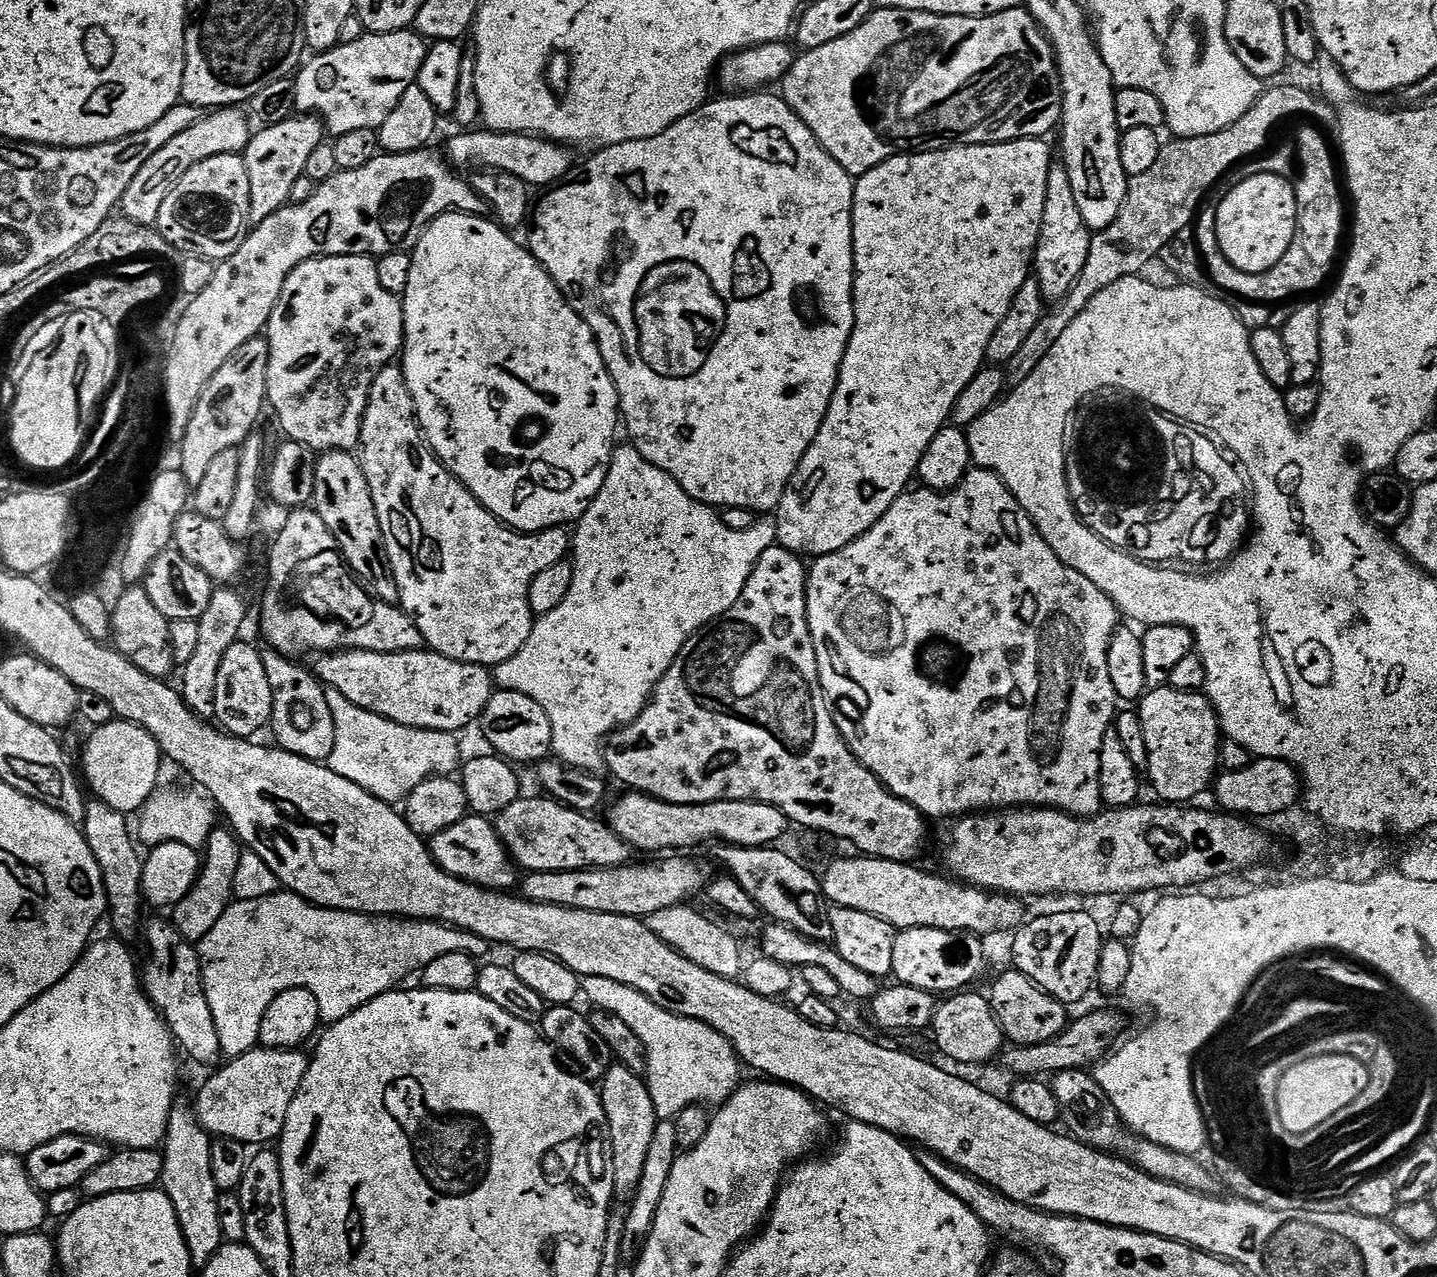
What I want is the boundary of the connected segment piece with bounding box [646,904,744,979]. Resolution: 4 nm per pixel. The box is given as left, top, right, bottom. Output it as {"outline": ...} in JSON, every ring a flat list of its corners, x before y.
{"outline":[[680,905,678,907,667,907,658,910,657,914,647,917,646,923,652,933,662,938,672,949,682,953,695,965,704,970,718,974,719,977,737,979,739,973,743,973,741,964,742,948,738,946,735,938,722,927,696,912,691,905]]}

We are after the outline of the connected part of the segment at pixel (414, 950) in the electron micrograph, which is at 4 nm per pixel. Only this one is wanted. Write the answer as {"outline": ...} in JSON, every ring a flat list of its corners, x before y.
{"outline":[[247,850,241,851,237,873,234,874,232,886,236,901,229,904,228,909,225,910,225,913,222,914,218,922,215,923,214,928,210,930,204,940,201,940,198,944,200,971,204,973,204,993,210,1002,210,1010,214,1014,214,1026,218,1026,220,1051,228,1058,246,1054,249,1050,260,1044,262,1018,266,1014,270,1002,274,1002,274,998,278,998,278,994,282,994,286,990,294,990,295,988,310,990,310,994,314,994,318,998,321,1021,327,1022,328,1024,336,1024,342,1018,346,1018,346,1014,354,1014,354,1010,366,1006,366,1002,370,1002,374,998,378,998,387,992,399,989,401,985,403,985,400,983,402,983,411,972,413,972,413,974,423,972,426,966,430,966,430,962,436,961,437,958,442,958,442,954,466,952,470,956,483,958,483,956,488,956,491,952,494,952,494,946,486,938,478,938,474,934,462,931,460,928,453,928,435,920,407,920,404,918,380,918,375,920,371,916,365,916,362,912,339,912,333,908,319,908,317,904,309,904,307,900,303,900,300,896,293,896,291,894,268,896,271,892,281,891,281,888,280,879,274,874,274,870,270,870,270,866,266,866,266,862,262,862,262,858,258,858,258,854]]}

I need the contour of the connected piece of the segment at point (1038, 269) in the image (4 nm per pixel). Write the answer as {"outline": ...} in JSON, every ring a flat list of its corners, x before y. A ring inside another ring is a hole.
{"outline":[[1053,163,1046,182,1046,206,1042,210,1042,226,1034,257,1034,278,1045,301,1066,298,1074,282,1078,282,1078,274,1082,274,1082,266,1086,266,1086,257,1090,254,1093,235,1092,229,1082,222,1082,214,1074,198,1074,186,1070,186,1070,174,1063,163]]}

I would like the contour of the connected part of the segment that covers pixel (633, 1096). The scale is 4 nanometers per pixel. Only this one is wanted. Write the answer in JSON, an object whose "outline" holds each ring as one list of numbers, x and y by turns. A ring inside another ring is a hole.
{"outline":[[619,1062,609,1066,604,1079,599,1081,598,1091,606,1114,606,1140,612,1143,610,1171,614,1174,613,1193,633,1194,639,1189,646,1154,649,1153,657,1124,654,1098,650,1098,647,1079,634,1074,634,1070,626,1070,626,1066]]}

